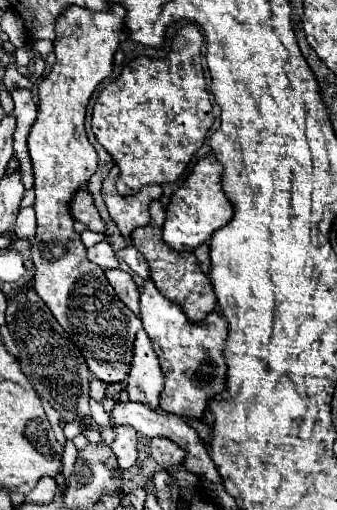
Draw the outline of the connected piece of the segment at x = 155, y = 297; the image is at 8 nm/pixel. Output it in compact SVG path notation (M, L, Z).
M146 280L140 294L140 320L152 340L154 352L164 372L164 390L160 394L160 408L188 418L202 418L210 394L206 388L226 388L226 360L222 356L228 336L228 324L222 314L210 312L204 322L190 322L182 308L158 292L152 280Z

